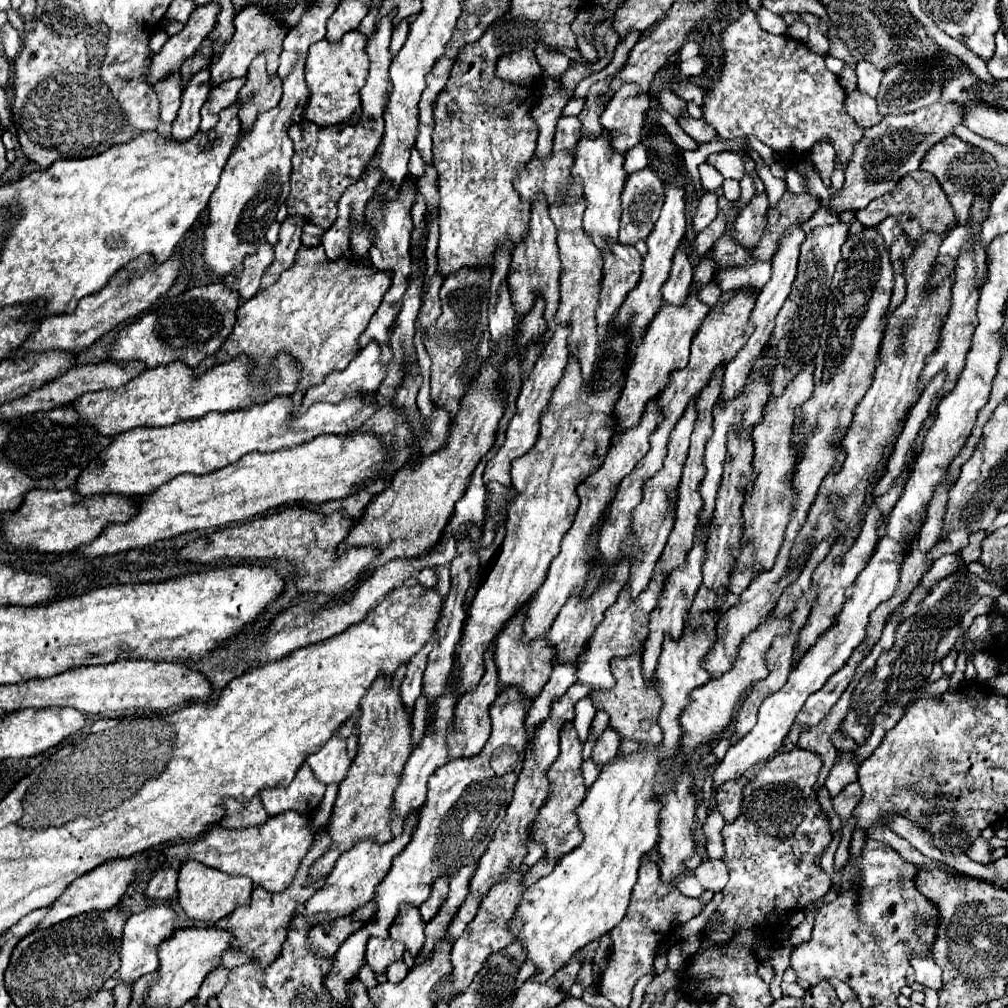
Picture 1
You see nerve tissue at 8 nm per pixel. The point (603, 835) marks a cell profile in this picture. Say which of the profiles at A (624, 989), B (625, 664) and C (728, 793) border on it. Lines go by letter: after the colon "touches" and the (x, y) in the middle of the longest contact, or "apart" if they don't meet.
A: touches (630, 894)
B: touches (639, 747)
C: apart

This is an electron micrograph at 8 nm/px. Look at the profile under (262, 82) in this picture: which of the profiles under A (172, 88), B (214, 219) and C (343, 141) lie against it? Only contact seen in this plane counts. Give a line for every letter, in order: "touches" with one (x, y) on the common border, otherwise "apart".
A: apart
B: touches (266, 110)
C: apart

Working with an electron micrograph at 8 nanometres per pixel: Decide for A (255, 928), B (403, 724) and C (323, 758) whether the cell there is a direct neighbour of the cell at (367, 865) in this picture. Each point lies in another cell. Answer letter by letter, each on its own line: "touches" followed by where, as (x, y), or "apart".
A: touches (310, 896)
B: touches (356, 844)
C: apart

